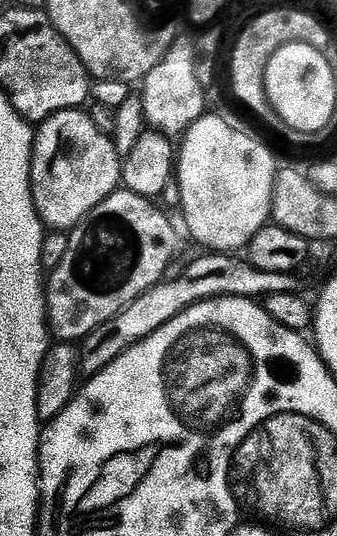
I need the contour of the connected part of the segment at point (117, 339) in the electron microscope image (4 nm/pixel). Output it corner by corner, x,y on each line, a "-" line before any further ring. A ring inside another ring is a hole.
211,252
195,259
185,270
186,276
179,279
165,280
153,289
147,290
137,301
131,303
105,324
95,329
82,341
80,355
80,373
84,377
91,377
104,370
117,356
129,347
142,342
153,332
163,327
169,320
188,307
198,302
204,302
217,297
265,298
268,294
303,294
307,290
307,282
298,273
277,273
275,275
261,272
246,259
237,260
234,255
223,252
-
275,282
275,285
273,285

